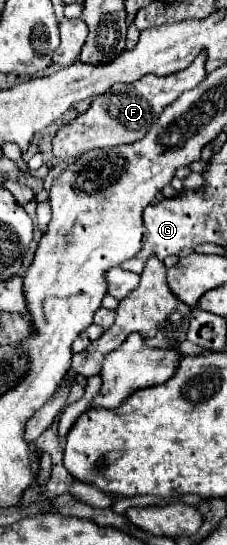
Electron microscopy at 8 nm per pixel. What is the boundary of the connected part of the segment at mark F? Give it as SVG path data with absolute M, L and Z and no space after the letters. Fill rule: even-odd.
M201 53L201 57L197 57L181 73L173 73L167 77L145 75L145 77L137 79L135 83L113 85L113 89L95 97L91 107L83 115L79 115L71 123L59 127L57 135L53 137L55 159L69 161L69 159L75 159L97 147L117 147L123 143L135 143L135 141L143 139L147 135L147 131L151 129L151 125L157 123L157 117L169 103L173 103L183 91L193 89L203 81L203 77L207 75L205 61L207 61L207 57L205 57L205 53Z

